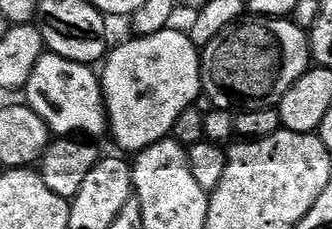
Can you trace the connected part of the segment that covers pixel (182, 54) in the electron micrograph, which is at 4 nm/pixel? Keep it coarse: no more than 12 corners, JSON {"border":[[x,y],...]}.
{"border":[[175,27],[101,69],[123,149],[156,145],[201,97],[200,50]]}

